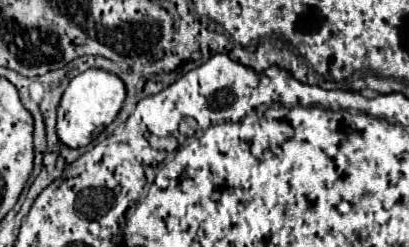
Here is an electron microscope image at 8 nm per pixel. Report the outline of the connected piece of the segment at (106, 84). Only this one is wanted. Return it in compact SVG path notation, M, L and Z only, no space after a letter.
M87 69L85 73L79 73L67 85L57 109L59 141L63 141L63 145L67 145L69 149L87 147L109 123L113 123L123 105L123 99L125 99L125 85L117 75L101 69Z

